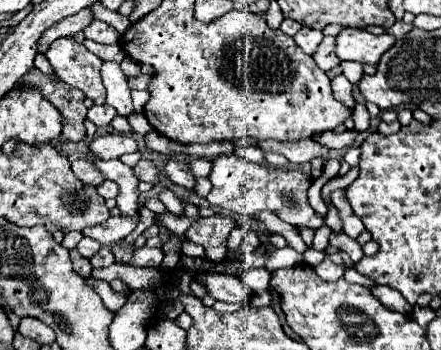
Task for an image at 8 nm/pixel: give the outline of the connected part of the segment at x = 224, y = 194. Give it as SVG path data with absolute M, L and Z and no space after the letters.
M220 155L214 159L214 169L208 179L212 181L212 191L206 199L216 209L226 209L248 219L258 219L260 211L272 211L294 227L308 227L314 231L324 225L324 217L318 215L308 203L308 187L312 185L312 177L300 169L276 169L250 163L238 155Z

